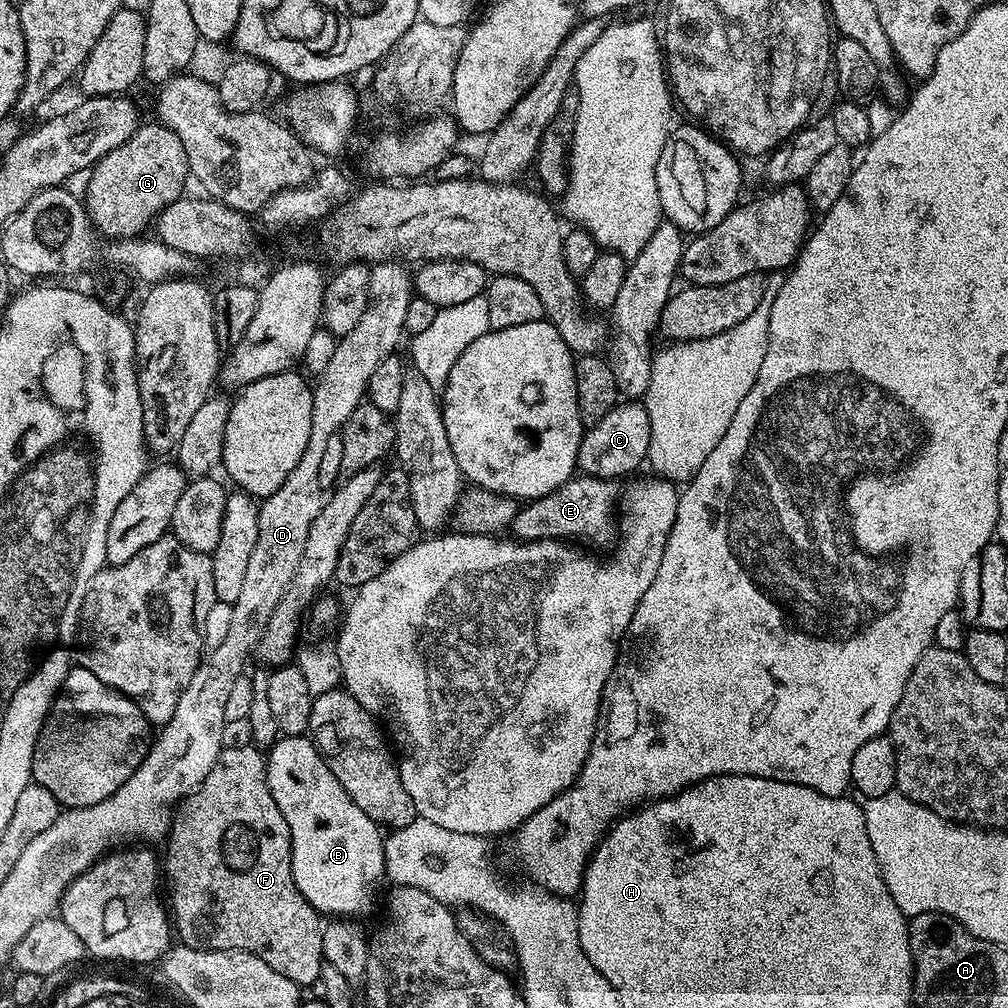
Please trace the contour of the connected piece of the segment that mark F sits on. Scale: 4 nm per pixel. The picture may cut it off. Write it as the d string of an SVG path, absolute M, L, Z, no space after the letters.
M255 746L247 748L225 748L220 753L218 762L214 762L214 770L206 774L206 778L200 783L199 788L187 797L179 805L178 818L173 819L171 829L166 837L168 844L168 857L163 857L162 868L166 873L166 880L176 884L172 888L172 904L170 900L170 916L174 921L174 932L180 935L179 943L185 948L213 948L214 950L226 950L227 948L237 948L243 952L254 954L266 962L278 974L286 974L295 984L307 986L315 985L320 979L320 968L324 965L324 955L322 954L322 917L319 912L315 912L302 898L300 891L294 886L292 877L292 839L290 838L290 826L286 826L286 818L282 818L282 810L274 802L274 794L270 794L268 785L268 765L266 756L261 749Z

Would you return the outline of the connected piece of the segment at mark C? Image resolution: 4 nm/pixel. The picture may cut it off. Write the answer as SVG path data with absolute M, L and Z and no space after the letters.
M617 402L602 422L585 427L578 446L577 469L583 475L603 480L616 480L628 476L641 463L647 461L650 450L650 418L640 402Z

